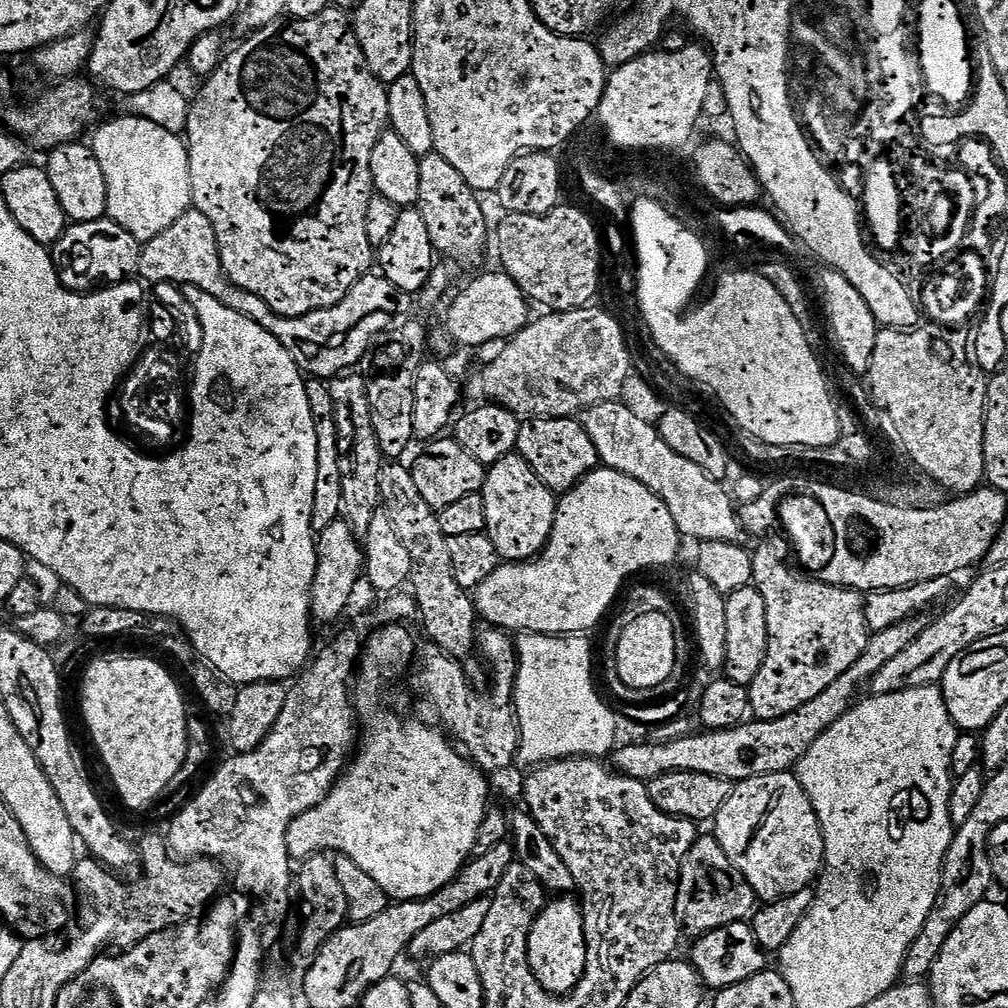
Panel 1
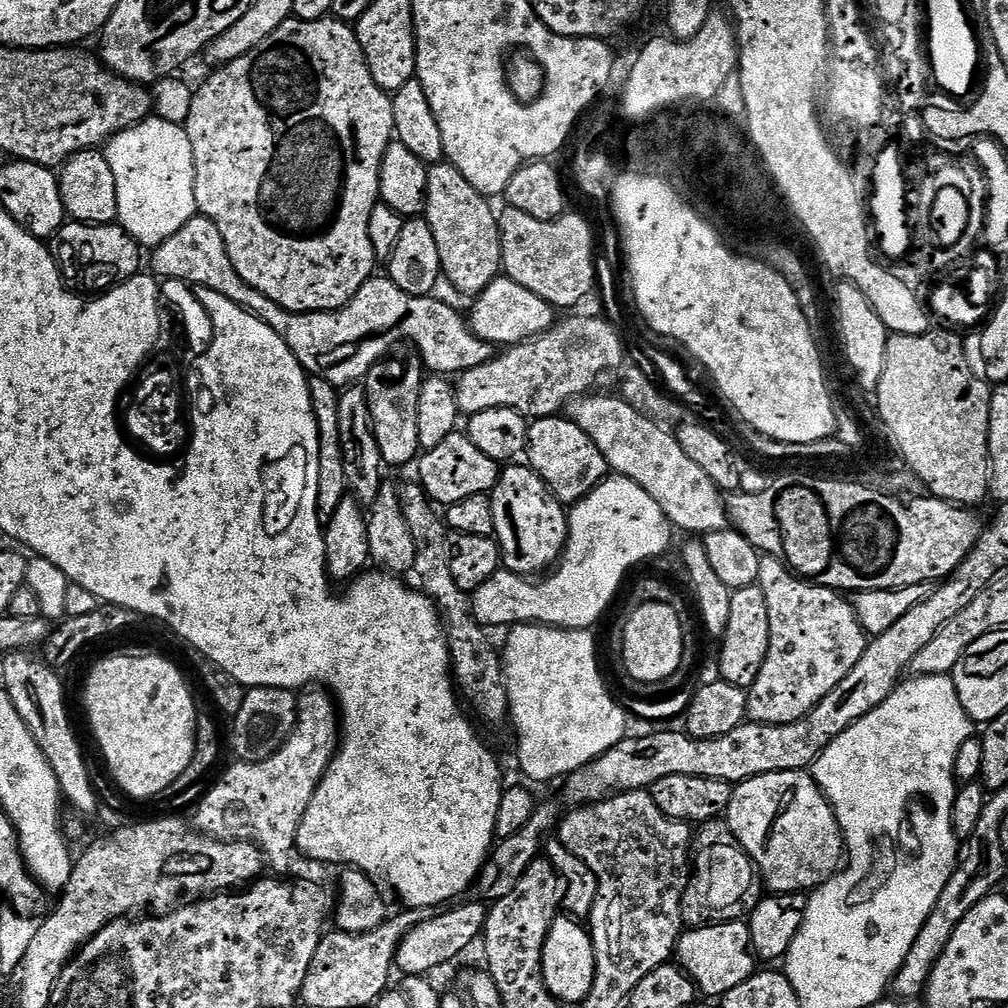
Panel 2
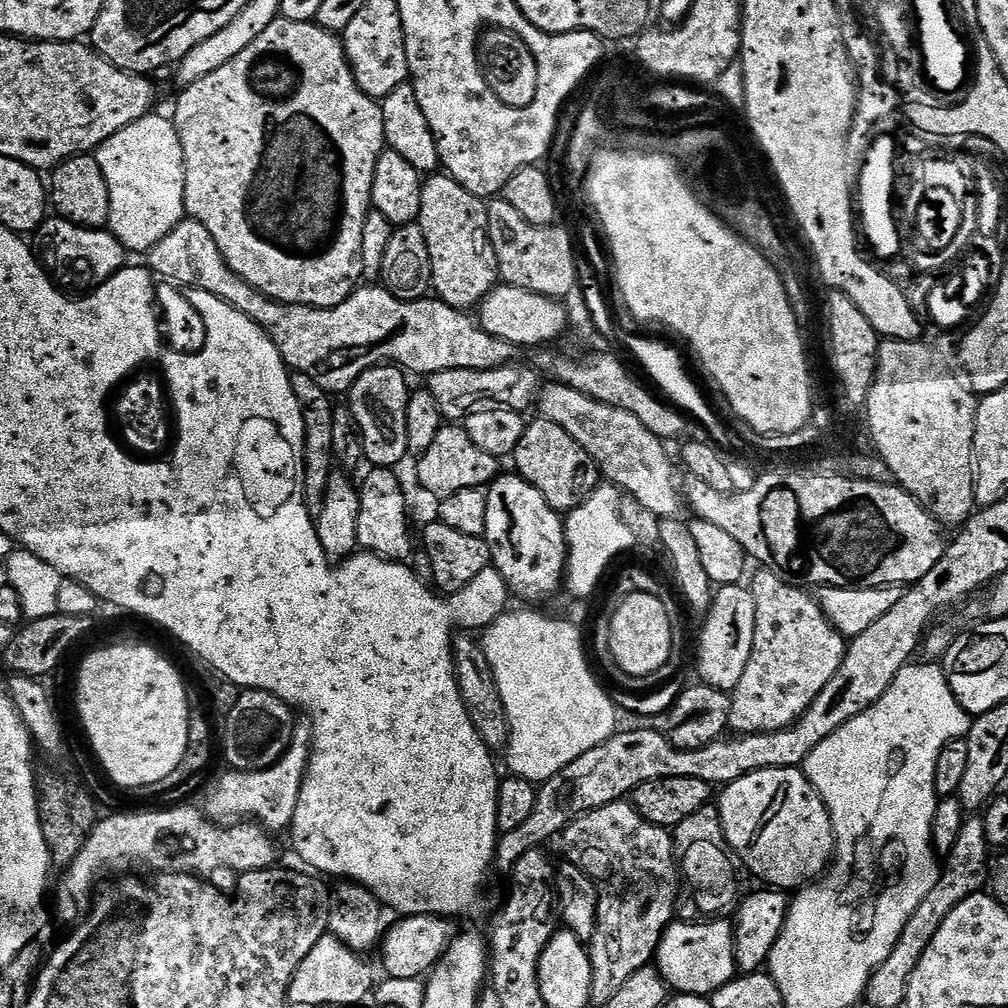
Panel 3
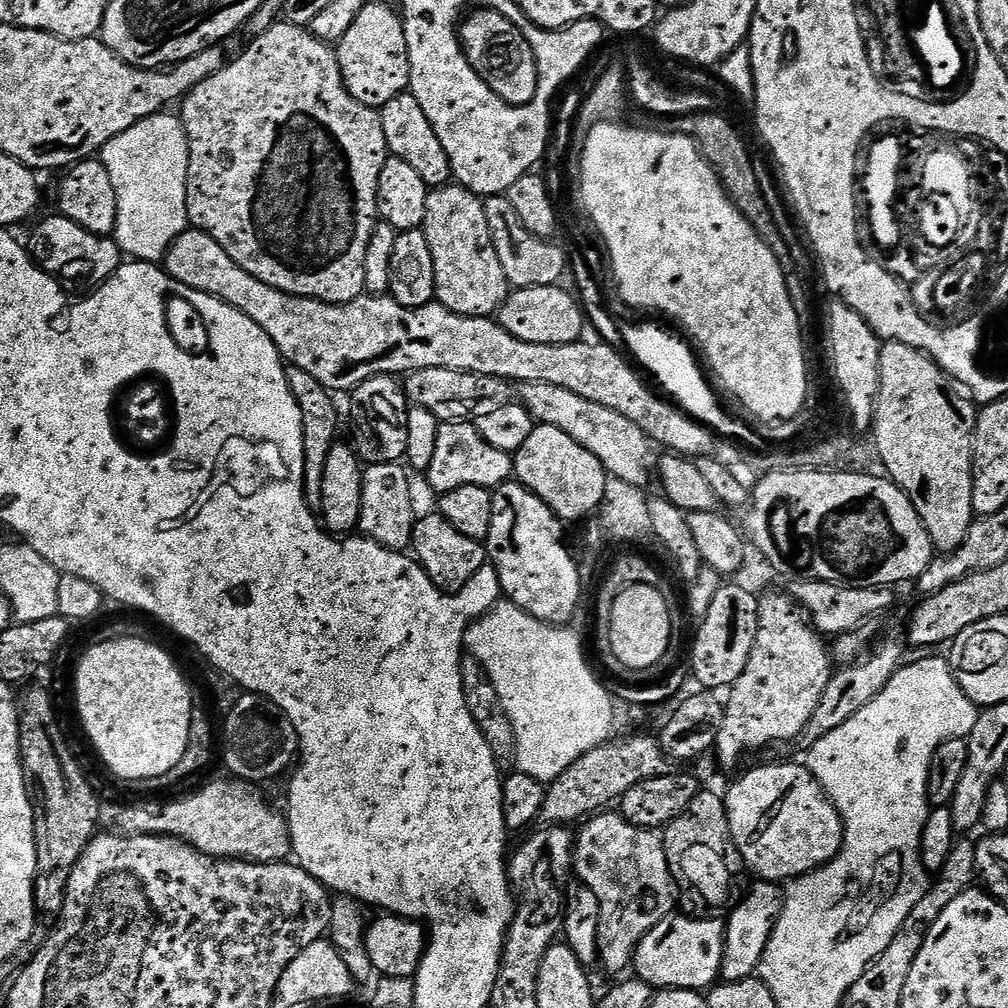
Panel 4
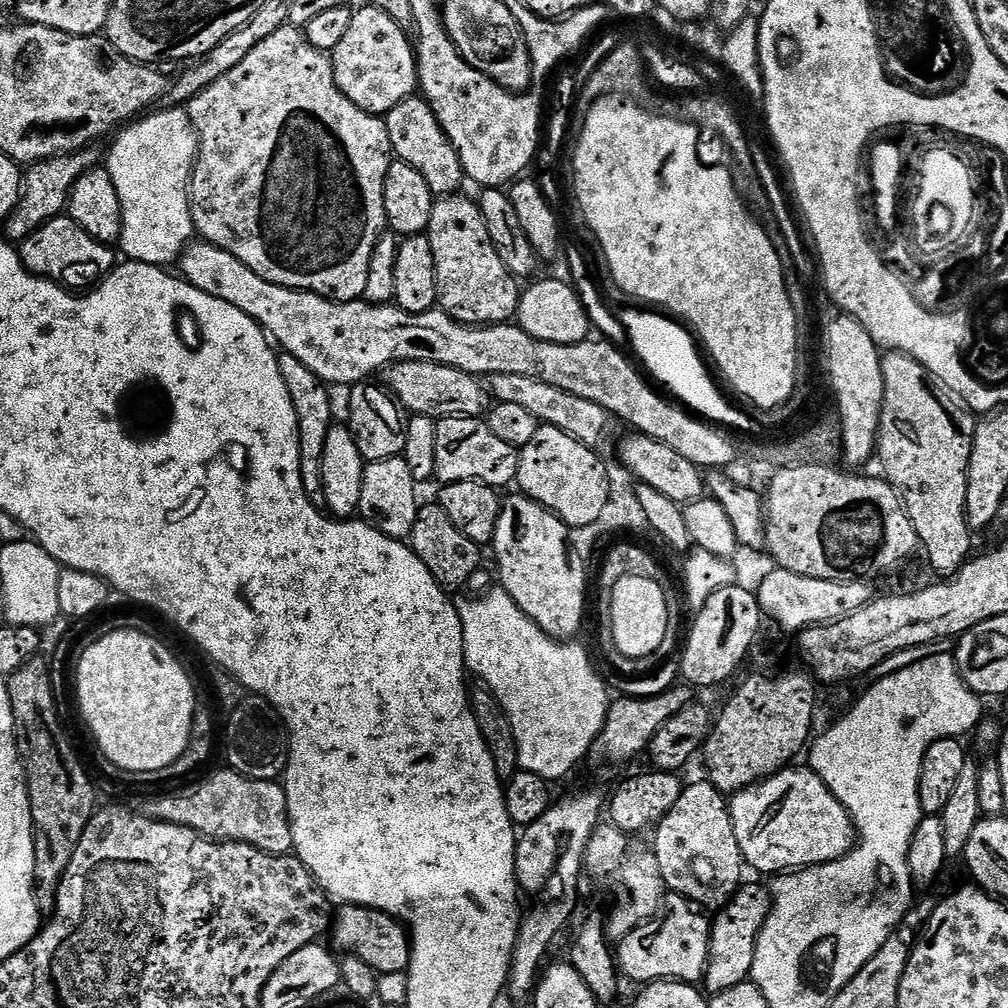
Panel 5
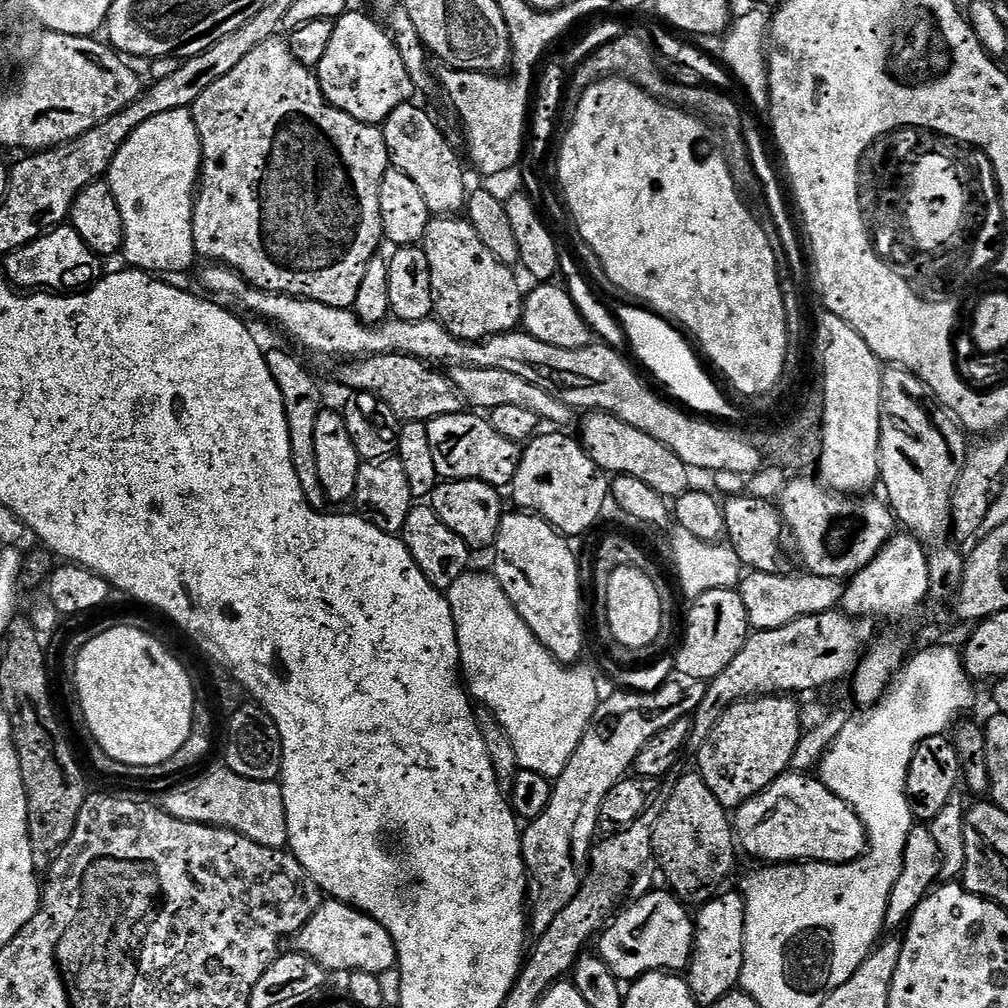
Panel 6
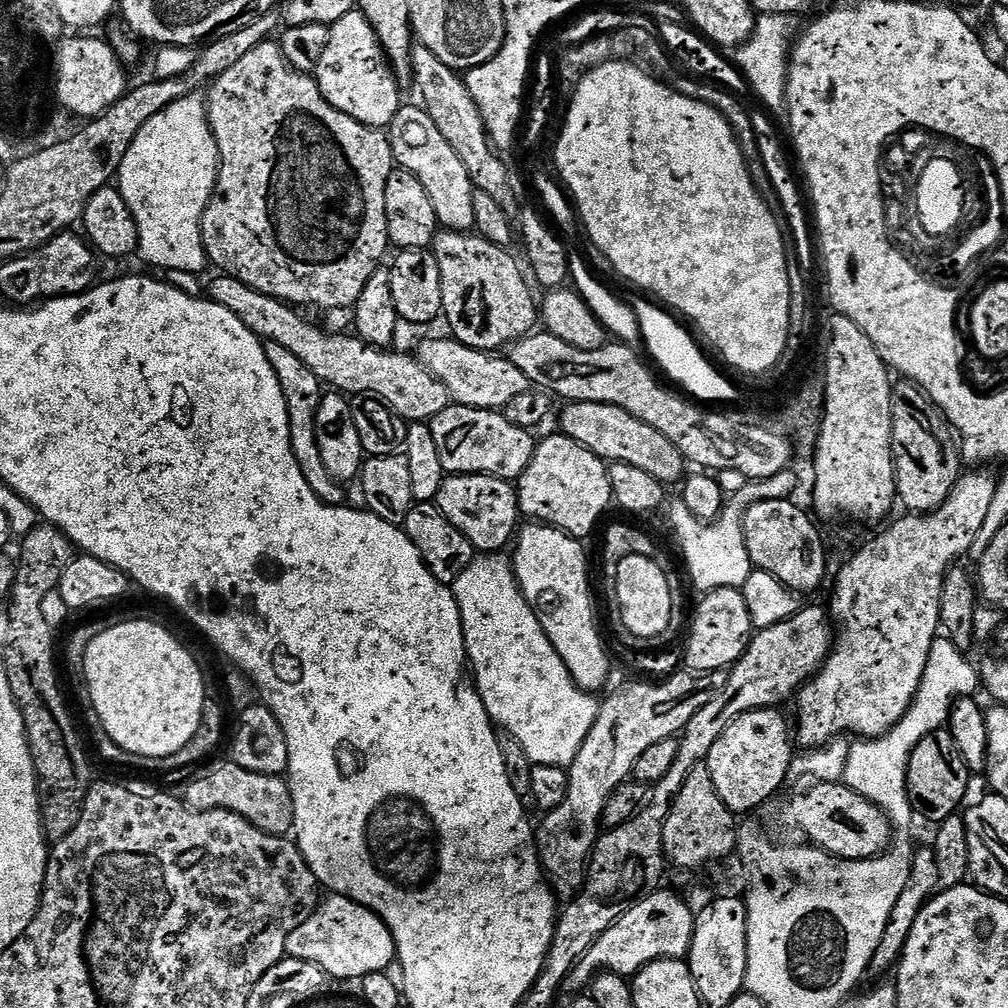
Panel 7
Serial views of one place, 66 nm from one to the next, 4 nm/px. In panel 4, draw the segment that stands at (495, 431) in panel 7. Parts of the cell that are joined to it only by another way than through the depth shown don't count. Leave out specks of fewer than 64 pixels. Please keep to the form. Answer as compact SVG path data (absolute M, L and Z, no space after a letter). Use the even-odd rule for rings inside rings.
M444 422L438 430L438 443L434 445L434 459L430 462L426 479L436 494L458 490L462 486L482 486L495 490L513 475L514 460L509 453L496 450L482 438L472 422Z

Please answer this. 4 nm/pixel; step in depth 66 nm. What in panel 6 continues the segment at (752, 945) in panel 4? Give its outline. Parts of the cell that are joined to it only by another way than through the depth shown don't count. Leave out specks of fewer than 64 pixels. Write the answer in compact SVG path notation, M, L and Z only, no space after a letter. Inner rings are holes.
M721 894L708 901L699 909L696 920L697 937L696 951L693 953L690 971L687 973L686 979L689 986L692 987L692 993L696 995L696 999L701 1005L714 1006L723 996L728 996L732 992L737 991L739 982L746 972L746 952L744 956L744 947L750 944L750 924L748 928L748 904L740 896L728 896L729 894Z

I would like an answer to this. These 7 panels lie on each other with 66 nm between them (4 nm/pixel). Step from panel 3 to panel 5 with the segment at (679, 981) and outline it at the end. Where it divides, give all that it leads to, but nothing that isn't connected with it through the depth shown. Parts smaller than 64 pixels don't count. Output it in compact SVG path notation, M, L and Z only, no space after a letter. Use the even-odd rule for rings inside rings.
M673 895L671 900L672 909L668 913L665 911L645 921L619 941L618 967L627 979L629 976L632 980L640 980L641 985L651 984L653 980L679 980L681 984L696 986L703 981L712 942L709 917L699 916L704 914L682 896Z

